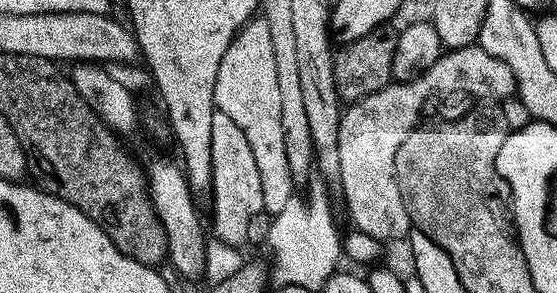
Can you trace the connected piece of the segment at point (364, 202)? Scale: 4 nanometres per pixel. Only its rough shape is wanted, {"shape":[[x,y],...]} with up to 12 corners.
{"shape":[[479,46],[445,51],[417,80],[343,109],[340,176],[355,231],[413,231],[398,146],[439,92],[517,95]]}

